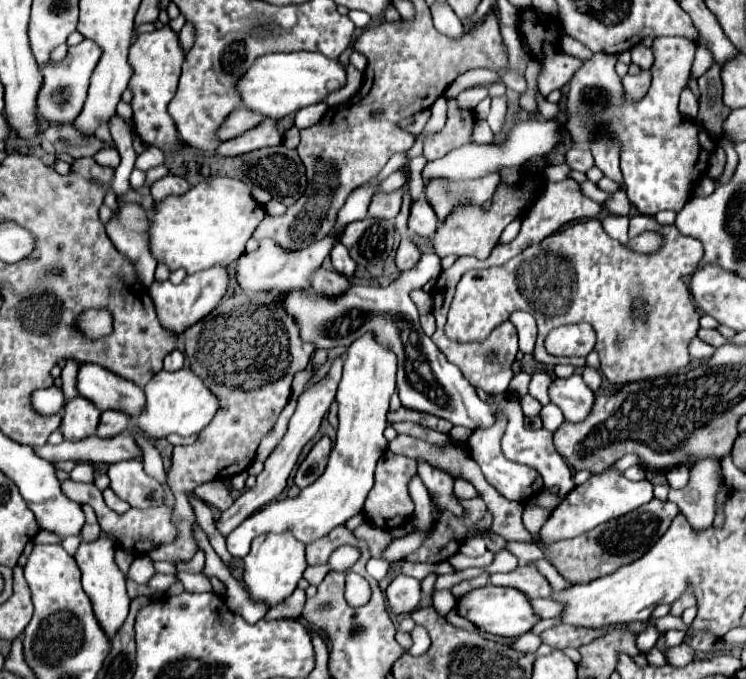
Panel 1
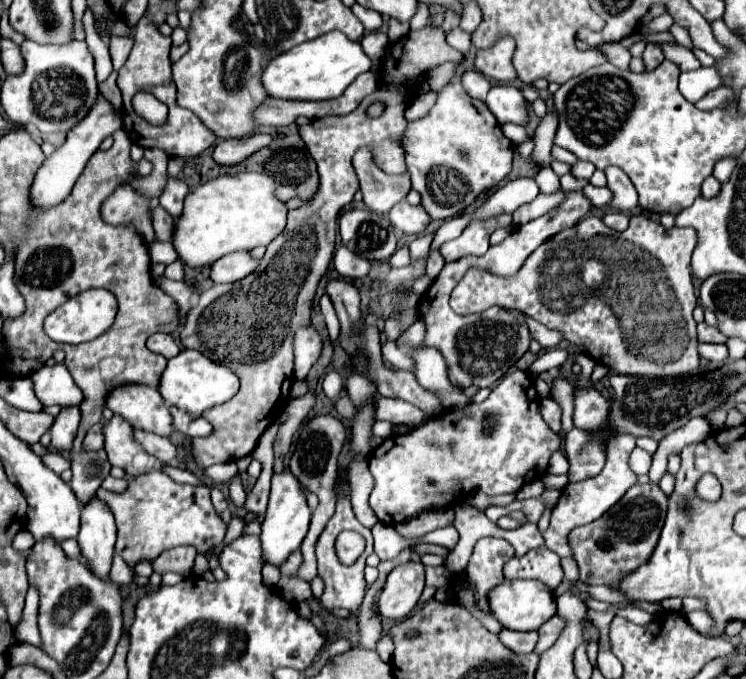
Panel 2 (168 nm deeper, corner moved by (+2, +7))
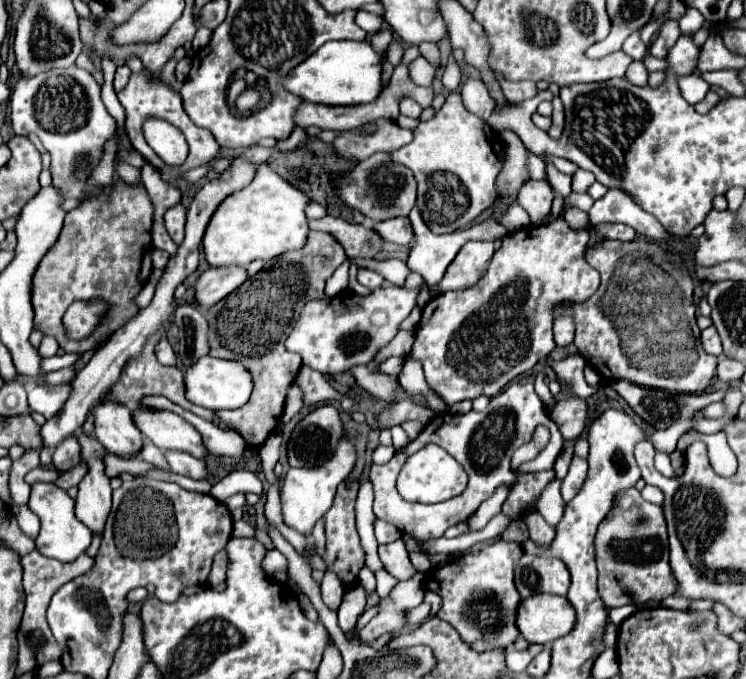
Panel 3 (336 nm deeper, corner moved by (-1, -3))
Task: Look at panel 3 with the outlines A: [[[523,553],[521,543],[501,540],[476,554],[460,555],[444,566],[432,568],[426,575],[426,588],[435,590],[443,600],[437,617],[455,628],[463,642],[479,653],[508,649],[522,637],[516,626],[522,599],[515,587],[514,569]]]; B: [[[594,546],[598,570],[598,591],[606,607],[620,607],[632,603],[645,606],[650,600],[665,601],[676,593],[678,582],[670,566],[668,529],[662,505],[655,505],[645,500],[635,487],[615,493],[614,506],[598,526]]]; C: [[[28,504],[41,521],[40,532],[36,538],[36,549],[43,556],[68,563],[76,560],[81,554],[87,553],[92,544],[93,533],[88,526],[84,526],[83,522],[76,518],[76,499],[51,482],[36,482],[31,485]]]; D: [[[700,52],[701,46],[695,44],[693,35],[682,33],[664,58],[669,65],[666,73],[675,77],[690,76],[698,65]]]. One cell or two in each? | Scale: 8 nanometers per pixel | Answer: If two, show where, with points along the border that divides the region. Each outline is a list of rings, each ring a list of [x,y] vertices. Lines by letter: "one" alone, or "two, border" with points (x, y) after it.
A: one
B: one
C: one
D: one

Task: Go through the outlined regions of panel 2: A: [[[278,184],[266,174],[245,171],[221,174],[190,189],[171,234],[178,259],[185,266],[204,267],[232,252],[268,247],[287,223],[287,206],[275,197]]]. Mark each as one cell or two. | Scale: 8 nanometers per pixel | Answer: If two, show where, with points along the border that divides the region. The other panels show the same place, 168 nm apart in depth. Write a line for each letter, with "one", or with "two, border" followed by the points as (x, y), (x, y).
A: one

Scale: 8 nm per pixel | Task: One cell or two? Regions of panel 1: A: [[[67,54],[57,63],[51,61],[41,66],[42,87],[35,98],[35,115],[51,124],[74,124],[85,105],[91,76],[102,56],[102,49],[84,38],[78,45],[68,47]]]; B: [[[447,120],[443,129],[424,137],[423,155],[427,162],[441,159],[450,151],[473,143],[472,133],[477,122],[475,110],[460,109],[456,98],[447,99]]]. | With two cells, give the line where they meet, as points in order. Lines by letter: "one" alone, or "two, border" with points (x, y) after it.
A: one
B: one

